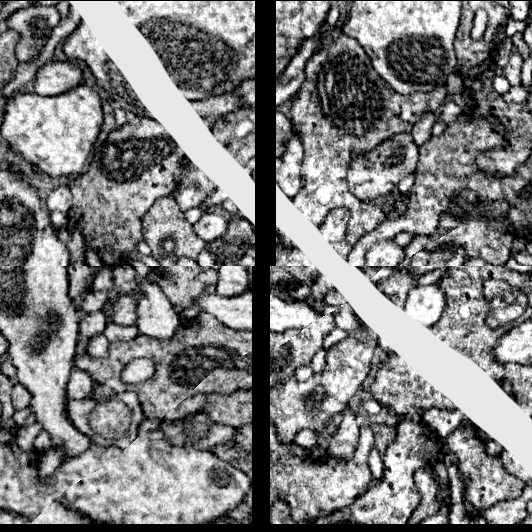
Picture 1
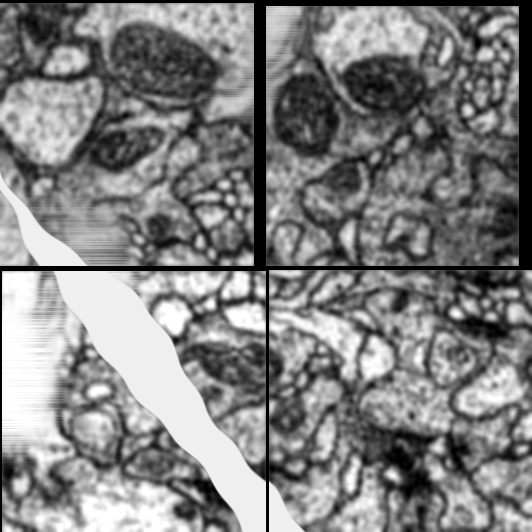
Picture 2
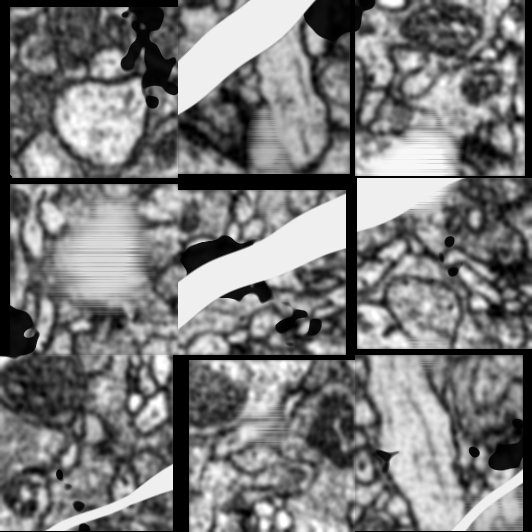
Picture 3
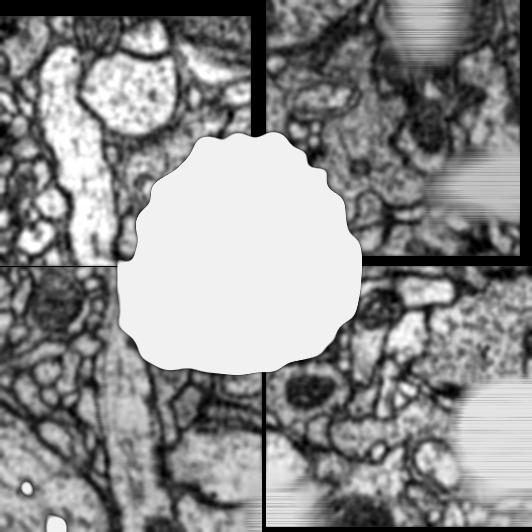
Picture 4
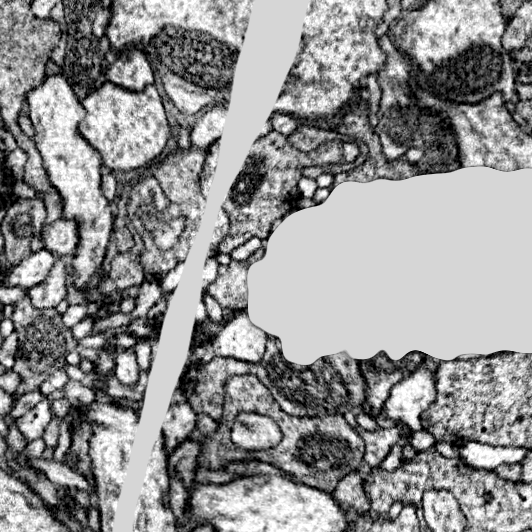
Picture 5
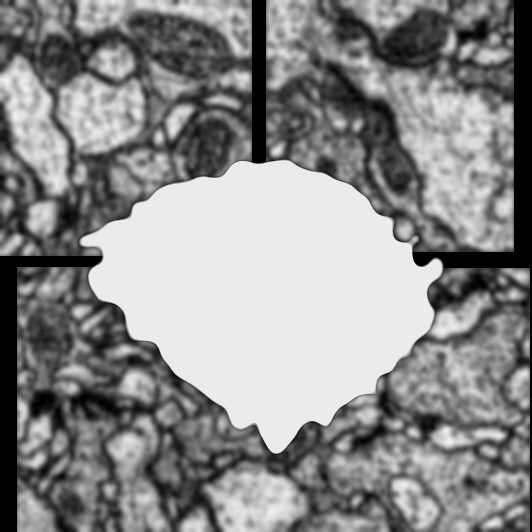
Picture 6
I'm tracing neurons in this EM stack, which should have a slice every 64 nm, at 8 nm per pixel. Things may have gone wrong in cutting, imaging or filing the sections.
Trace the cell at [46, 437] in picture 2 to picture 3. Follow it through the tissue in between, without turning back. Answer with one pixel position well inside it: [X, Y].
[415, 432]

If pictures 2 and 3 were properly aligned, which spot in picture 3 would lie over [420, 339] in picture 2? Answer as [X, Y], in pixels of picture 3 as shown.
[443, 328]

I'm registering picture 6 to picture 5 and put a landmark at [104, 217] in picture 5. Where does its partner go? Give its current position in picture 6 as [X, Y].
[71, 203]

